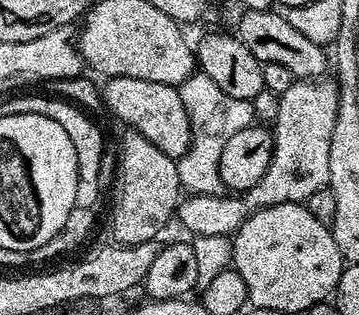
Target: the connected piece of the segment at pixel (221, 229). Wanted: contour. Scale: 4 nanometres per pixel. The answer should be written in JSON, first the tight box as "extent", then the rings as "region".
{"extent":[176,80,338,238],"region":[[[294,80],[293,85],[287,87],[287,91],[279,94],[279,115],[271,129],[273,135],[273,158],[263,175],[263,179],[259,179],[259,183],[255,183],[255,187],[245,190],[240,195],[218,195],[215,197],[186,196],[177,206],[176,220],[178,222],[181,220],[182,227],[189,232],[189,235],[228,238],[237,232],[237,228],[255,210],[266,209],[279,203],[291,203],[292,201],[303,203],[311,195],[315,195],[315,191],[326,188],[329,183],[328,151],[331,144],[331,131],[334,130],[335,126],[337,95],[338,82],[336,80]]]}

